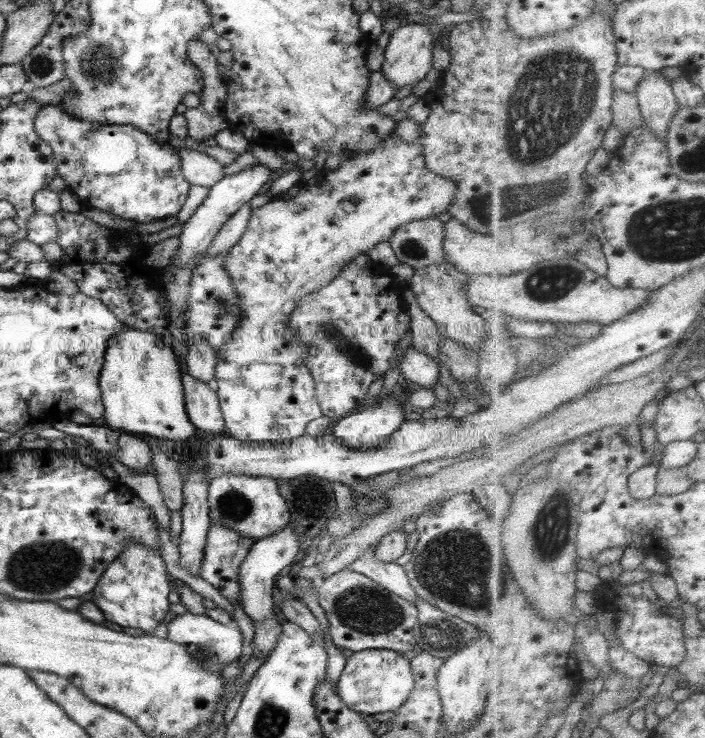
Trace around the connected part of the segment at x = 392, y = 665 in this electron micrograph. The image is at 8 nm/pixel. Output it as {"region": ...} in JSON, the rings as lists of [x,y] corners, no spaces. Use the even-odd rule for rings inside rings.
{"region":[[[361,650],[347,658],[337,683],[342,701],[349,709],[363,715],[396,711],[414,690],[415,680],[410,660],[395,650]]]}

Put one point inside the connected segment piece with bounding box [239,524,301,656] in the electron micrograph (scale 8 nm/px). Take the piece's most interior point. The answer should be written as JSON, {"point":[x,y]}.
{"point":[265,560]}

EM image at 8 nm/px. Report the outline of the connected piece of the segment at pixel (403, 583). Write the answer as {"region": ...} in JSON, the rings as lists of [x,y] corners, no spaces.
{"region":[[[374,544],[366,552],[360,553],[360,556],[352,561],[352,564],[349,564],[347,568],[367,576],[382,588],[415,604],[418,596],[411,587],[409,576],[406,574],[404,567],[396,563],[378,560],[374,552],[376,546],[377,544]]]}

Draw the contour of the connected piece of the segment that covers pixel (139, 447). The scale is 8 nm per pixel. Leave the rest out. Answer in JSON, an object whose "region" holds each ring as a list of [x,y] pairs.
{"region":[[[121,432],[116,442],[115,458],[128,470],[136,474],[146,474],[146,467],[152,463],[151,447],[136,435]]]}

